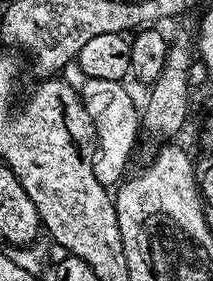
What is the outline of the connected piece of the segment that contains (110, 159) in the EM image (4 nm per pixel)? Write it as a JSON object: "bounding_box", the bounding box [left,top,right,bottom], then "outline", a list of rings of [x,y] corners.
{"bounding_box":[78,79,140,187],"outline":[[[90,79],[81,81],[78,91],[84,109],[90,116],[96,145],[91,154],[94,178],[104,187],[115,187],[127,173],[126,166],[140,136],[140,110],[135,106],[131,94],[121,81],[110,79]]]}

